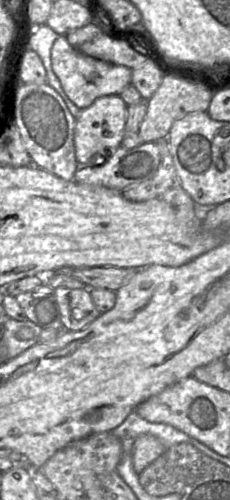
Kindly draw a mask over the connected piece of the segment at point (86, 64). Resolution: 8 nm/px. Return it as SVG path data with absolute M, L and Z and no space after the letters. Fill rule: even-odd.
M66 36L55 40L51 49L51 65L66 95L80 109L89 107L102 96L120 95L132 82L132 69L87 56L72 47Z

